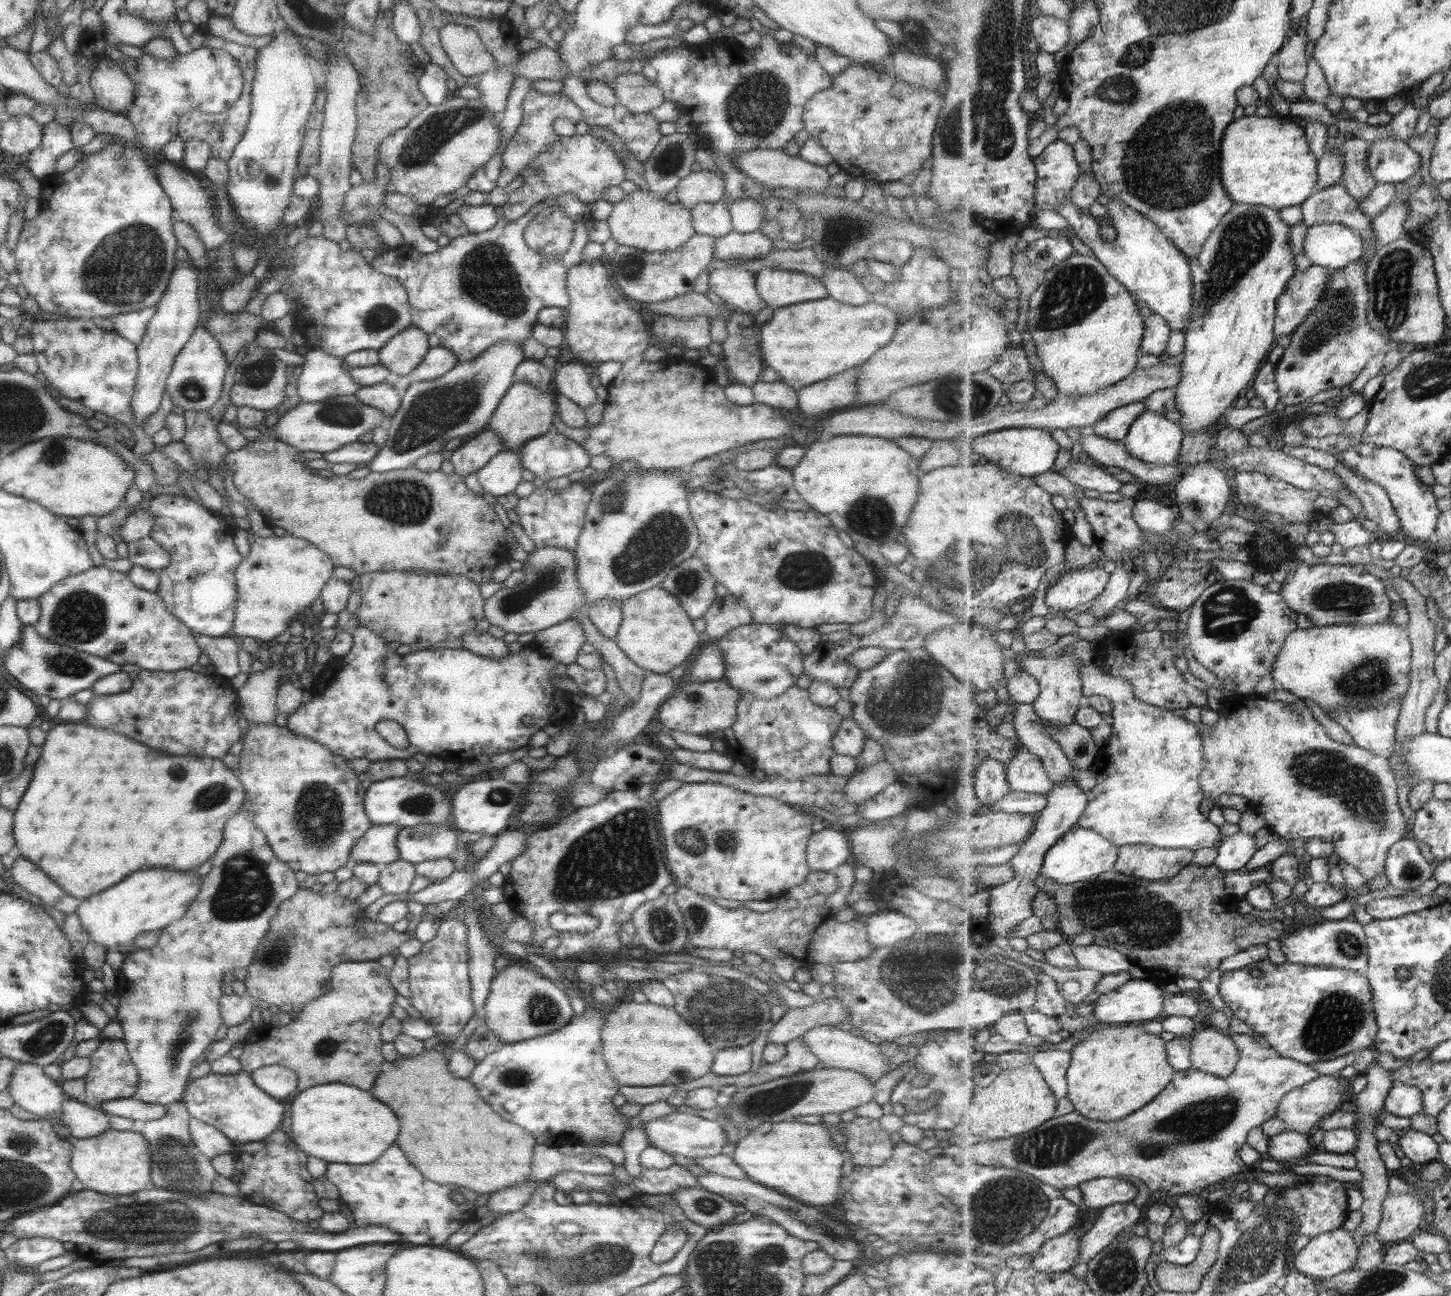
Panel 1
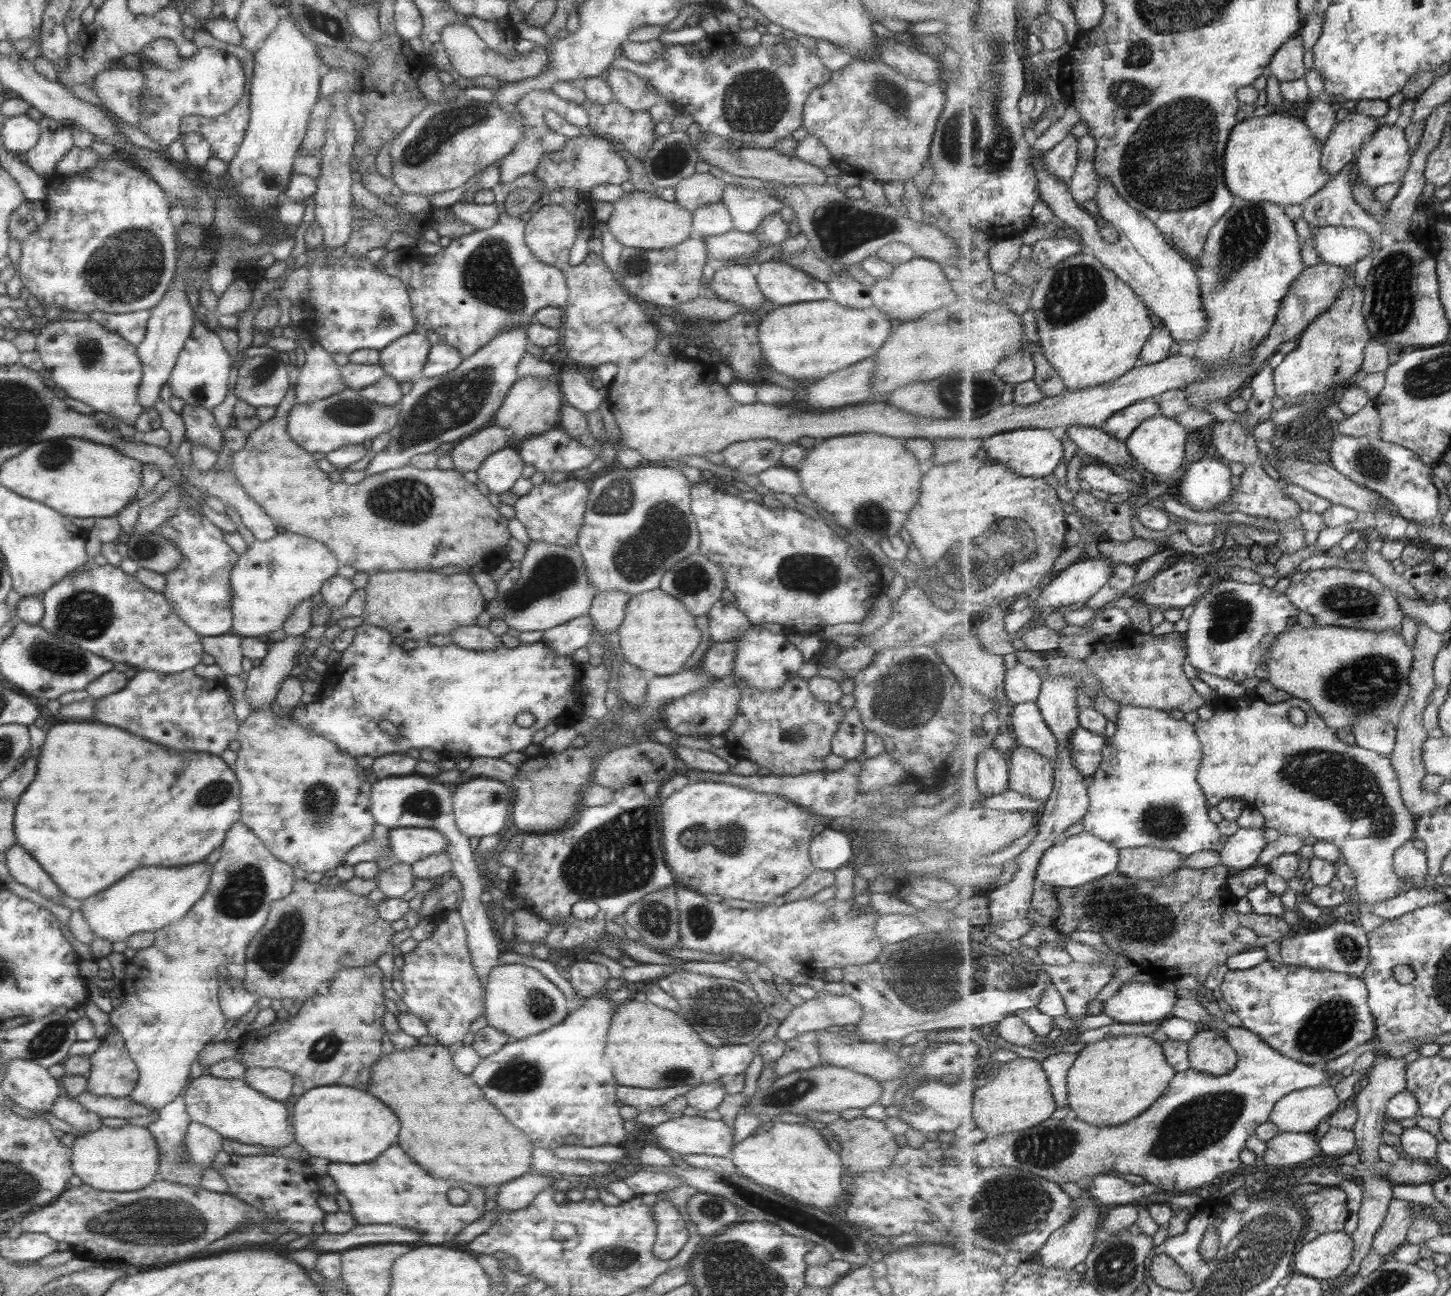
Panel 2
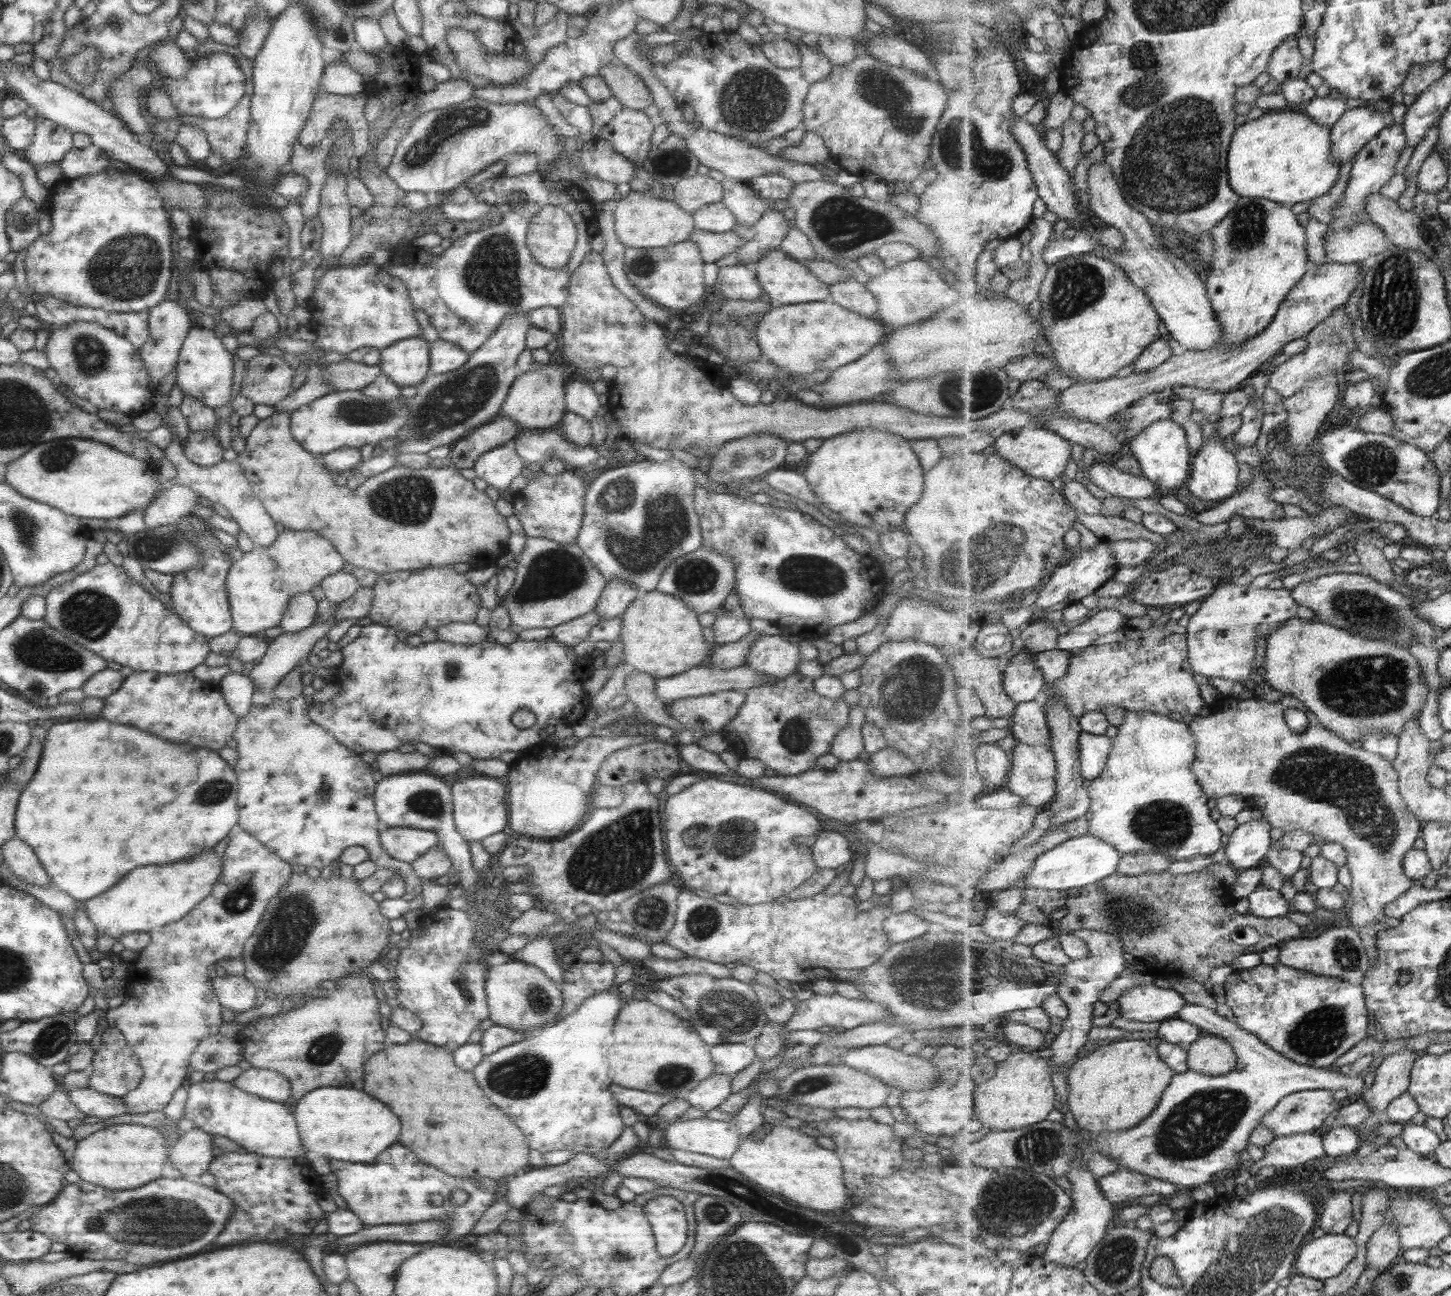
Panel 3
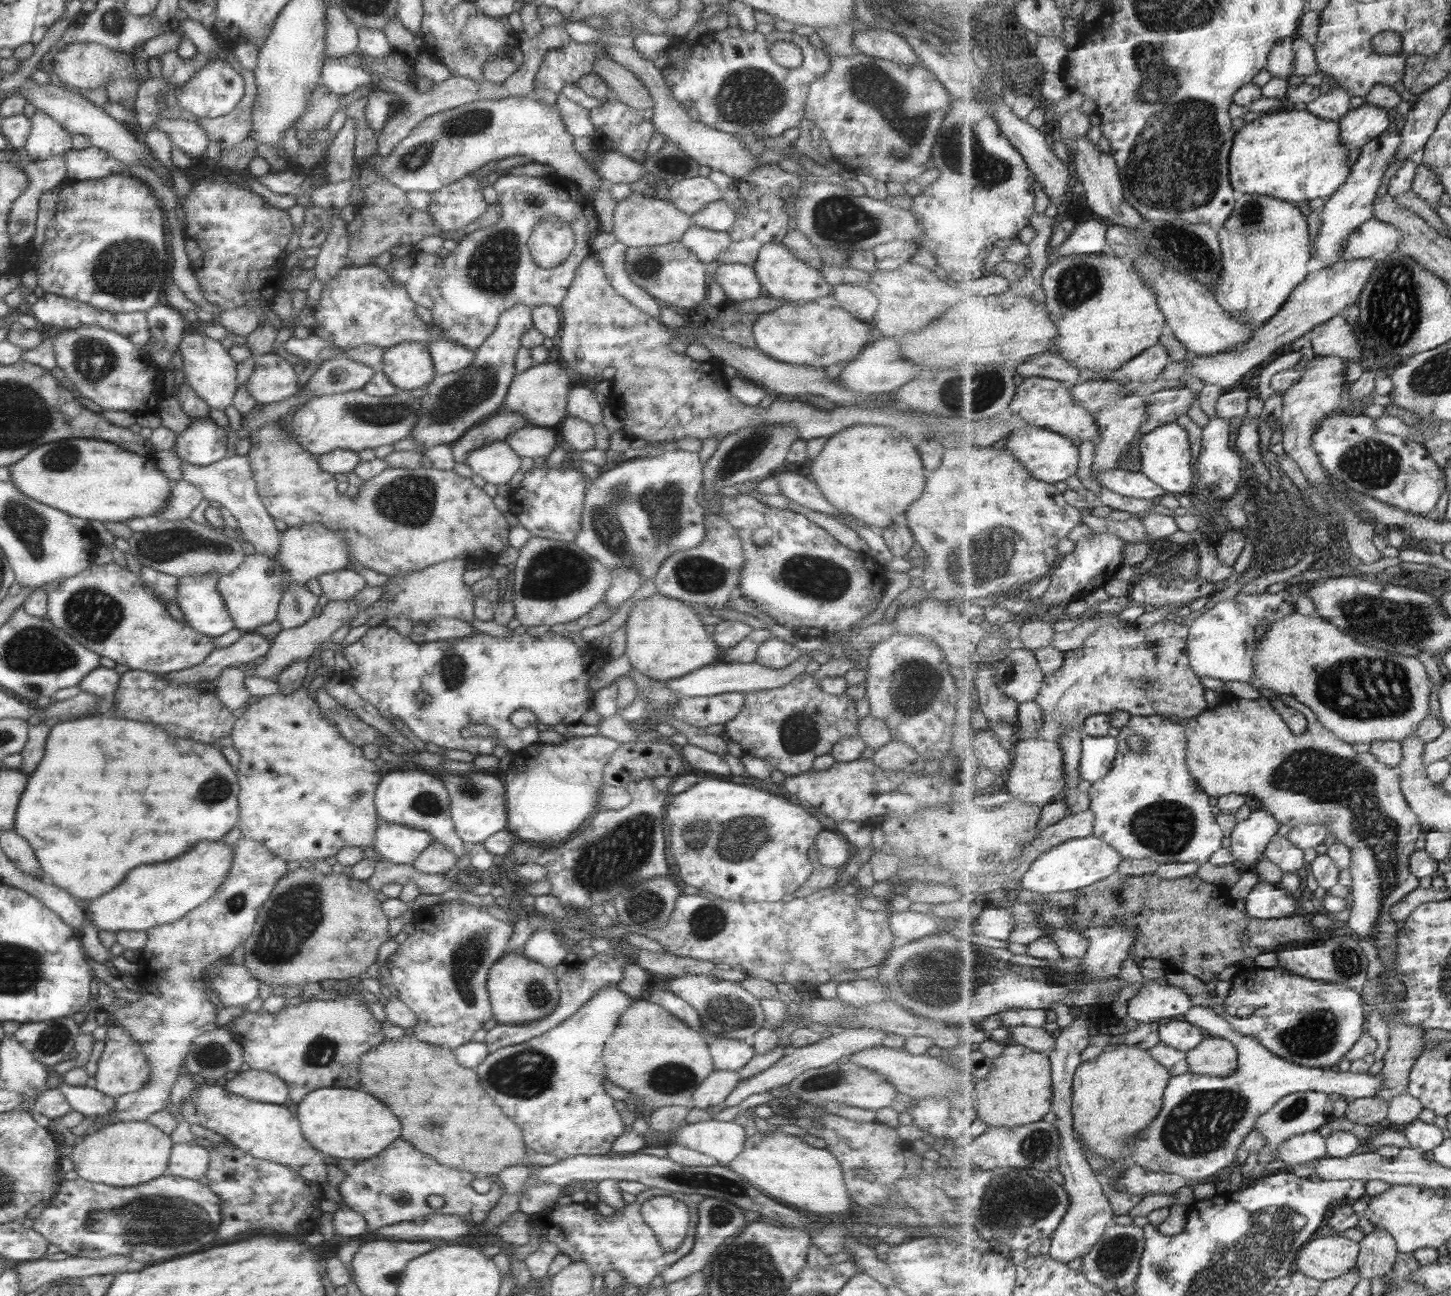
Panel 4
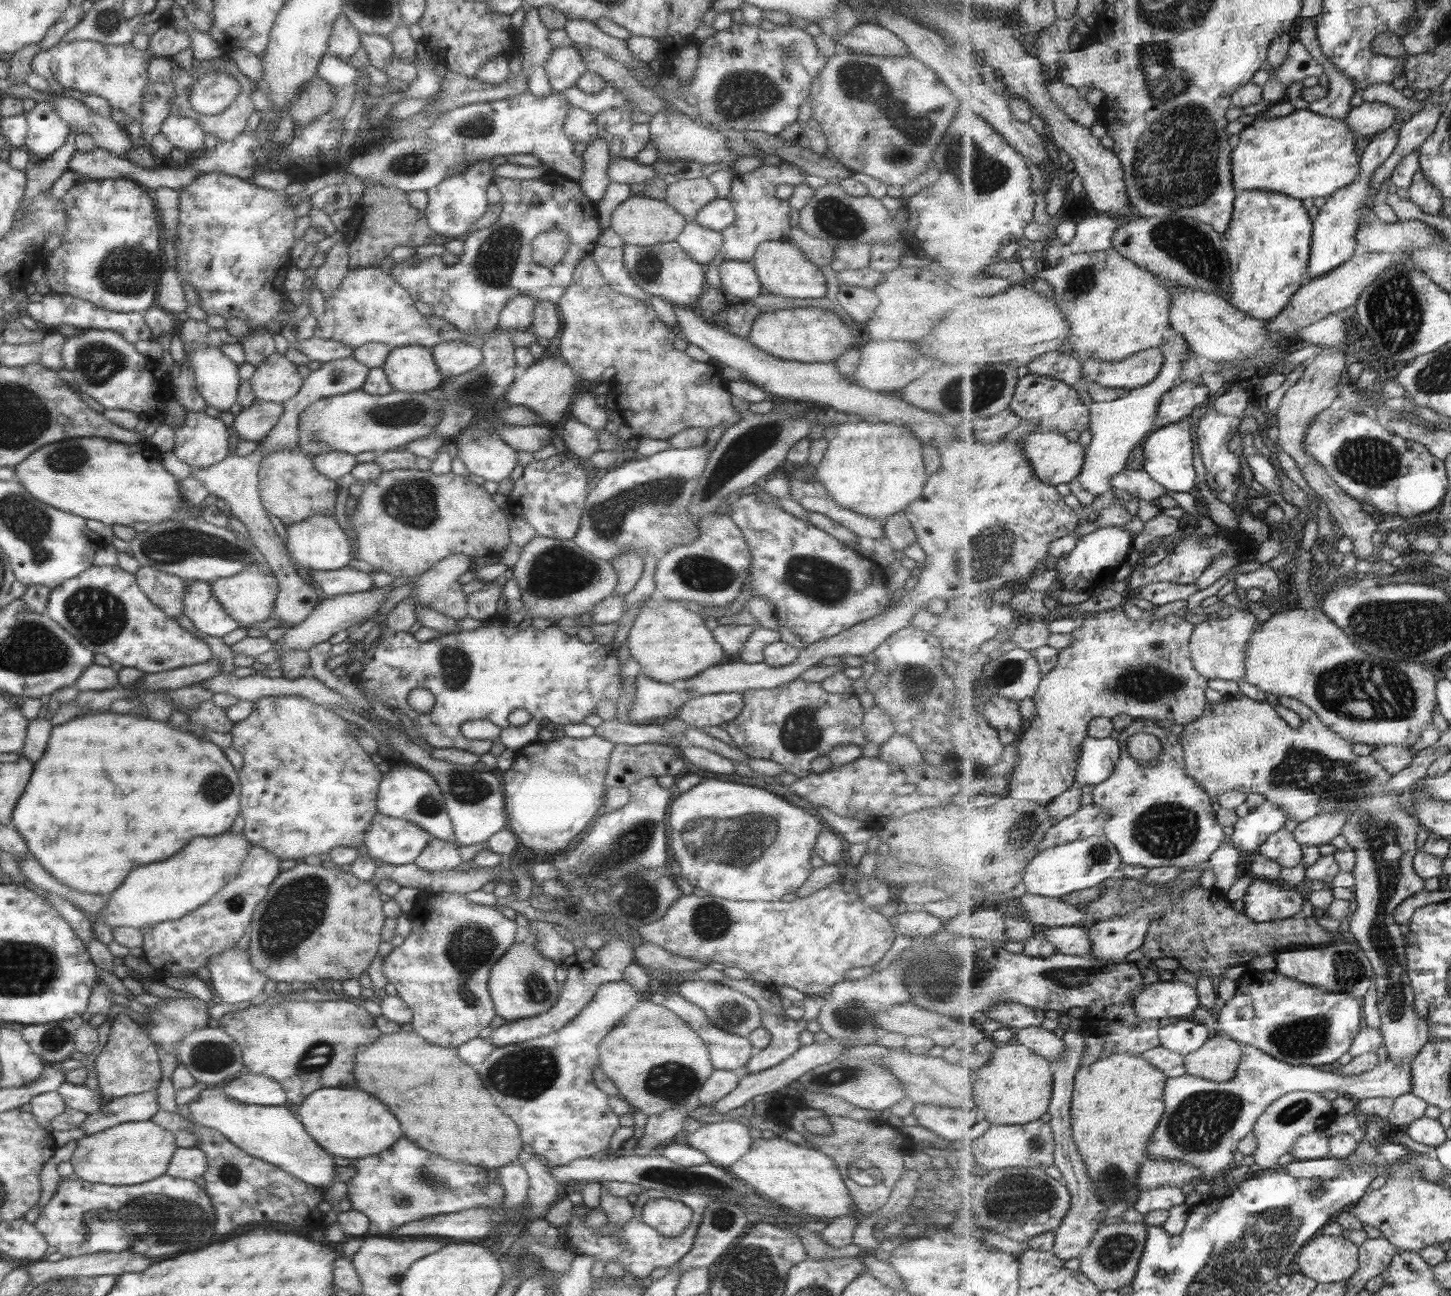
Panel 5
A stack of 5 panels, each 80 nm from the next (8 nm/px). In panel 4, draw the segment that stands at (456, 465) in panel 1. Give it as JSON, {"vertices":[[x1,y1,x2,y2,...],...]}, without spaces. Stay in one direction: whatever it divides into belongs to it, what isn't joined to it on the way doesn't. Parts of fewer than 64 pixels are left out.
{"vertices":[[499,410,494,416,486,419,483,424,469,429,465,434,453,444,449,449,453,456,453,461,459,464,465,464,465,455,473,449,483,447,483,444,493,441,504,440,504,437,511,434,514,430,527,426,521,415,517,413,503,412]]}

